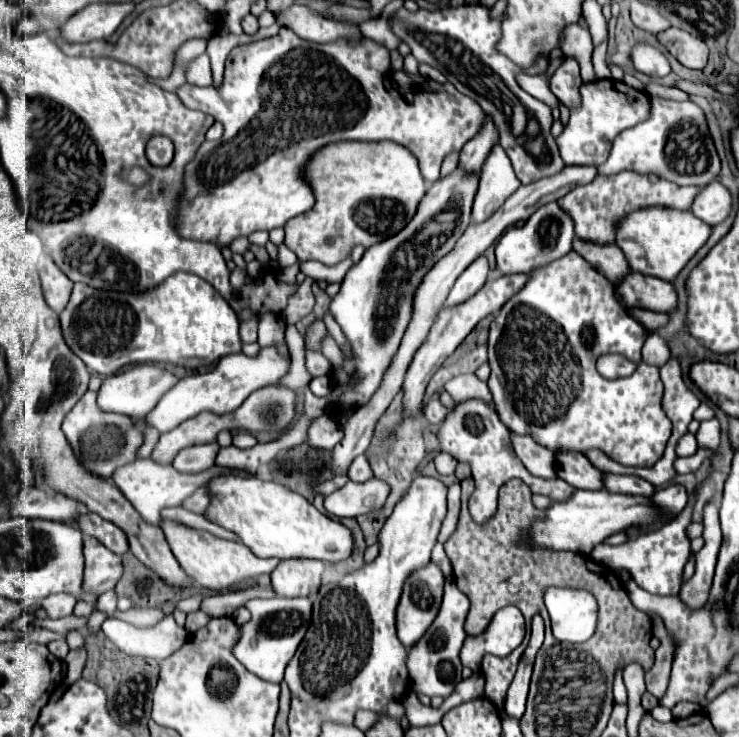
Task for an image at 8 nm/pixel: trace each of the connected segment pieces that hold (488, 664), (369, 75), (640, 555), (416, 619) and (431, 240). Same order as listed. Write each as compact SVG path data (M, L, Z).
M526 641L520 647L516 647L508 657L500 659L500 657L487 654L482 661L482 675L485 679L484 697L488 697L496 705L498 711L502 711L508 685L514 679L516 665L518 665L524 649L526 649Z
M282 27L274 37L234 47L226 59L224 83L218 91L214 87L182 85L176 93L182 97L184 105L204 111L224 123L222 143L202 143L194 161L186 167L186 191L178 217L178 231L182 237L228 245L234 237L250 235L258 229L270 231L274 227L284 227L288 219L314 207L316 197L312 185L304 177L304 167L316 151L336 141L388 139L400 143L414 151L424 179L434 183L440 177L442 159L452 151L460 151L462 145L478 133L485 114L480 107L478 118L477 103L458 93L450 82L440 84L431 79L426 79L424 85L417 85L415 99L406 103L392 87L390 71L388 49L370 39L362 39L354 45L346 45L346 41L316 45L300 39L292 29Z
M694 491L688 497L688 505L668 523L662 523L660 527L650 529L646 537L638 537L634 541L626 541L624 545L596 545L592 551L592 559L606 565L606 567L618 567L628 569L632 579L642 589L651 594L668 596L680 591L682 585L682 569L690 557L690 539L686 535L686 527L692 521L692 505L698 499L698 491Z
M434 563L426 565L426 569L420 569L418 573L414 573L414 577L410 577L410 581L406 581L398 603L398 625L396 625L398 639L406 649L412 649L428 631L430 623L436 619L442 603L442 587L444 587L444 575Z
M462 167L448 177L438 179L422 199L414 221L410 221L402 233L366 249L364 257L346 273L338 295L330 303L330 313L346 337L350 357L346 351L342 351L344 363L342 367L332 367L330 377L338 389L350 381L354 381L354 385L340 393L336 407L332 409L336 417L352 417L354 411L364 407L380 389L384 373L392 365L392 359L398 353L400 341L412 319L416 289L436 261L452 251L470 223L478 181L480 173L468 173Z

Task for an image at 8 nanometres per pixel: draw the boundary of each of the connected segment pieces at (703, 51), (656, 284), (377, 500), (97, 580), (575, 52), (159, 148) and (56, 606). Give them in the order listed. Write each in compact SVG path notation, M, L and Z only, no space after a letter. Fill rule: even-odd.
M666 29L658 33L660 43L688 69L704 69L708 63L708 45L702 37L686 33L682 29Z
M630 273L622 285L616 287L618 297L626 307L642 307L656 313L672 313L678 307L678 293L672 283L642 273Z
M370 479L366 483L348 481L342 489L324 497L324 507L336 517L358 517L370 509L380 509L388 493L388 485L378 479Z
M84 537L84 583L82 589L90 595L102 595L108 589L114 589L116 581L122 575L122 561L116 553L106 549L94 537Z
M566 25L562 31L560 31L560 51L568 57L578 57L578 63L580 63L580 69L582 69L582 79L584 83L586 81L592 81L596 79L594 77L594 71L592 71L592 39L590 39L590 33L588 29L582 29L578 25Z
M156 135L148 141L146 156L152 165L164 167L171 163L174 156L174 145L169 140L167 137ZM149 149L151 149L150 157Z
M56 593L56 595L42 599L40 605L46 609L50 619L68 617L68 615L72 615L72 609L76 605L76 597L72 593Z

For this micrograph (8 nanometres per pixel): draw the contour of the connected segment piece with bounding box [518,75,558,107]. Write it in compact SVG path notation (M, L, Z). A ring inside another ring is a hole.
M522 75L522 77L518 79L518 83L522 85L522 89L526 89L526 93L530 93L532 97L544 101L546 105L550 105L550 107L556 107L556 105L558 105L558 99L552 95L552 91L550 91L550 87L548 87L546 75L538 75L538 77Z

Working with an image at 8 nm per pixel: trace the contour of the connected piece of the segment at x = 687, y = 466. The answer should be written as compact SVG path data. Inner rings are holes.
M698 449L694 455L690 455L690 457L678 457L678 461L676 461L676 469L678 469L678 473L694 473L696 469L700 469L700 465L704 463L704 459L708 459L712 453L710 453L710 449Z

